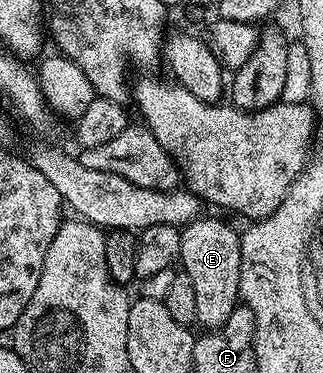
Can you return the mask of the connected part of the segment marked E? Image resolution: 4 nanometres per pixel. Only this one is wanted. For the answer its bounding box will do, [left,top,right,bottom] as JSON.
[180,219,241,329]

